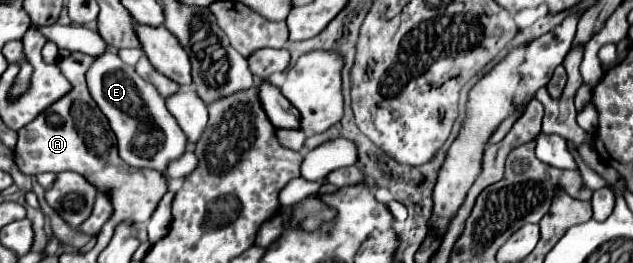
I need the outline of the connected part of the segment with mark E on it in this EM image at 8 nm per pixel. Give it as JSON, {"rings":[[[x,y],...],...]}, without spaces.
{"rings":[[[108,51],[94,57],[86,81],[92,99],[110,121],[110,127],[118,139],[120,157],[132,167],[150,167],[166,173],[168,161],[184,153],[186,135],[168,113],[164,97],[156,91],[156,87],[144,81],[136,69],[126,65],[118,55]]]}

